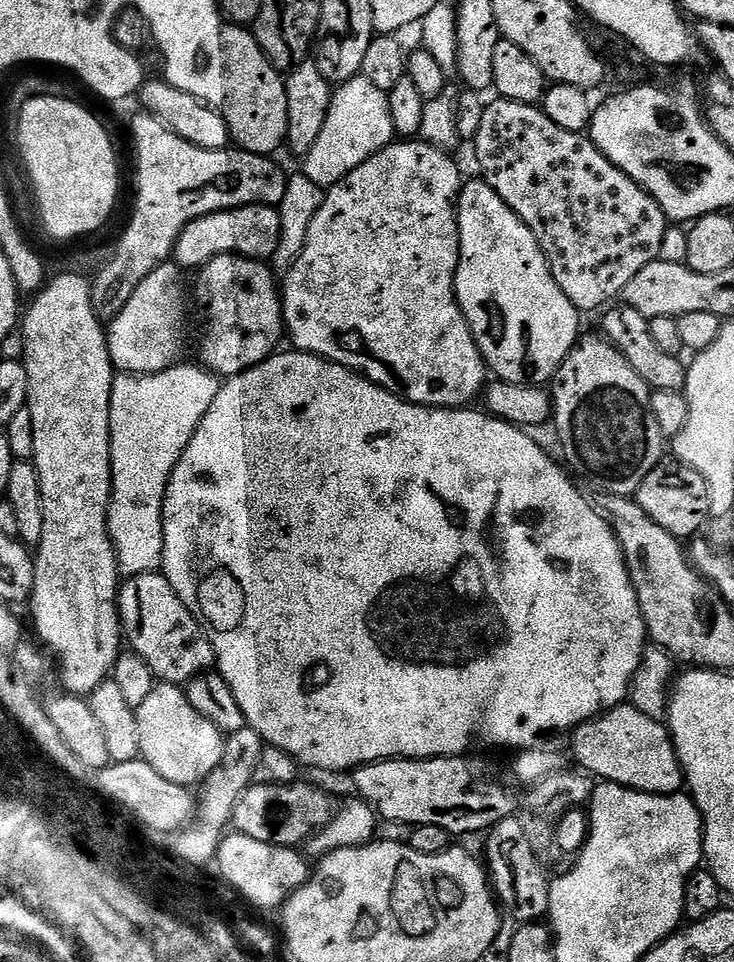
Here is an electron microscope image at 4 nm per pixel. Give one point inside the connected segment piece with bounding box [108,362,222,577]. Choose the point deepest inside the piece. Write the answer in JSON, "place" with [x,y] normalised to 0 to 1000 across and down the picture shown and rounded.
{"place":[208,432]}

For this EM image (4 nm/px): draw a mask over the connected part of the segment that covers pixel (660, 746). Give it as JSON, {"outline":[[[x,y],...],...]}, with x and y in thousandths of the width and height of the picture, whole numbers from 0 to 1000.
{"outline":[[[860,731],[843,732],[830,740],[819,740],[809,748],[801,748],[778,762],[779,782],[797,804],[831,815],[846,815],[862,819],[865,823],[883,823],[887,827],[918,827],[933,818],[932,801],[921,778],[916,773],[916,763],[901,749],[880,746],[875,738],[861,735]]]}

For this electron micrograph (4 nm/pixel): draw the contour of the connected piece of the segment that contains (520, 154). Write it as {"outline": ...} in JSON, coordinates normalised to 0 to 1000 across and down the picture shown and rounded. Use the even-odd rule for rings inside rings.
{"outline":[[[680,102],[672,103],[672,105],[672,108],[666,107],[661,111],[657,119],[657,131],[651,131],[651,139],[646,143],[649,166],[654,169],[653,182],[681,203],[684,210],[689,210],[689,214],[695,214],[695,218],[700,218],[700,222],[706,222],[706,227],[711,227],[714,234],[728,243],[728,247],[749,277],[749,285],[755,289],[755,293],[760,293],[766,306],[771,306],[771,310],[777,310],[777,314],[786,322],[800,326],[800,324],[809,323],[811,320],[822,321],[824,318],[832,317],[838,313],[834,312],[838,308],[839,311],[849,309],[853,297],[864,290],[864,285],[869,285],[869,281],[875,281],[875,277],[886,277],[886,272],[891,272],[898,267],[903,247],[907,246],[907,241],[913,236],[910,225],[902,218],[902,214],[896,214],[892,206],[879,195],[865,191],[851,179],[842,177],[842,173],[837,173],[837,168],[831,168],[831,164],[826,164],[826,160],[820,160],[820,156],[815,156],[812,149],[797,138],[766,135],[766,131],[749,127],[740,111],[729,108],[713,108]]]}

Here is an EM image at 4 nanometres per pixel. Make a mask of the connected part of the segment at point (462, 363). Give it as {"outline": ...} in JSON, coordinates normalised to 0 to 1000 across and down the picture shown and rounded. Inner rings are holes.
{"outline":[[[556,143],[549,148],[527,150],[519,158],[510,160],[510,164],[493,168],[488,177],[471,181],[466,189],[443,199],[439,218],[433,218],[433,222],[428,222],[428,231],[422,231],[422,243],[417,243],[417,256],[411,256],[411,264],[406,264],[401,277],[384,291],[387,339],[391,348],[394,350],[398,348],[398,353],[403,357],[399,359],[407,365],[422,366],[440,374],[451,374],[454,378],[477,383],[501,395],[508,395],[527,407],[534,407],[549,416],[559,417],[560,420],[579,420],[582,424],[629,424],[642,421],[644,419],[642,416],[647,412],[650,415],[658,409],[668,391],[659,369],[651,364],[646,347],[629,326],[627,315],[621,313],[621,282],[627,271],[624,209],[629,186],[627,187],[625,173],[610,161],[606,155],[597,154],[593,150]]]}

